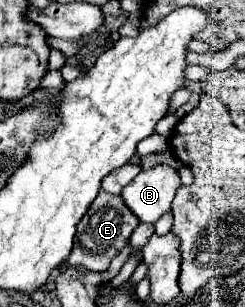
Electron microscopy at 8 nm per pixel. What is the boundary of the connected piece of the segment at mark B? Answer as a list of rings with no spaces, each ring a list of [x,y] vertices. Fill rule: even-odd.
[[[168,164],[140,172],[124,190],[122,200],[140,222],[154,224],[172,208],[176,190],[182,186],[180,176]]]

